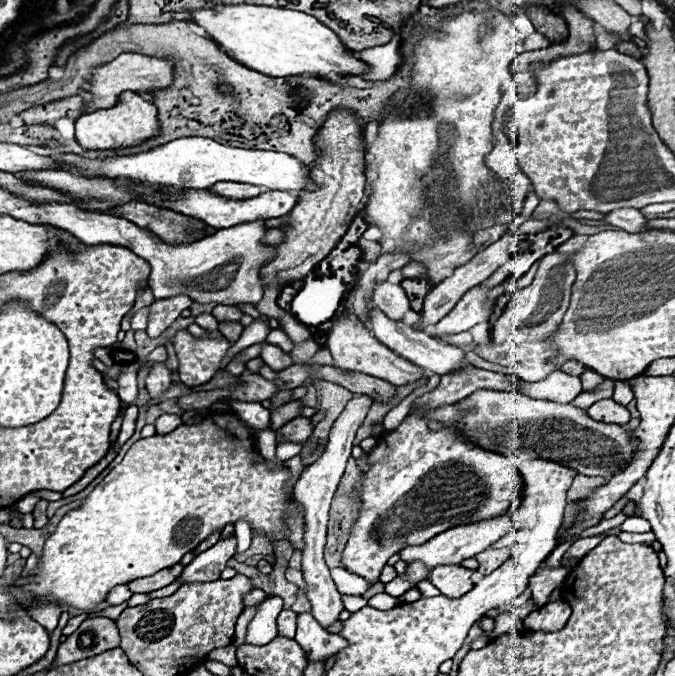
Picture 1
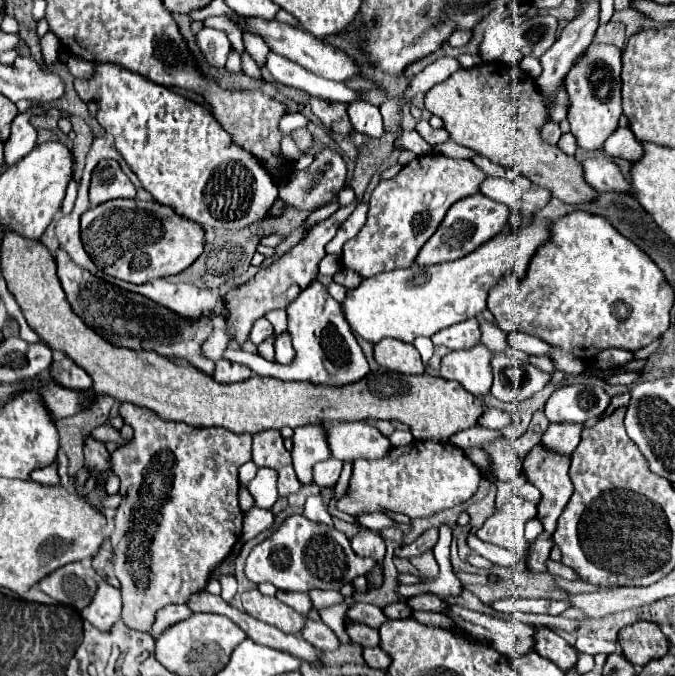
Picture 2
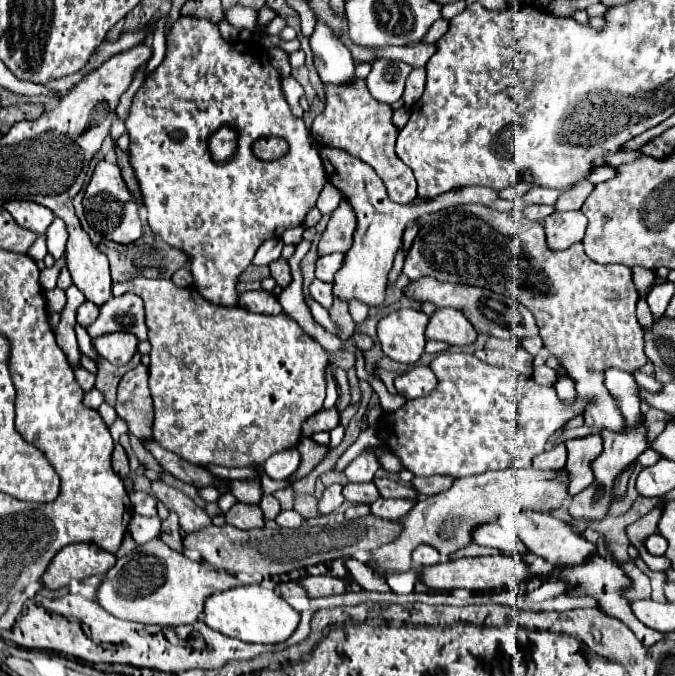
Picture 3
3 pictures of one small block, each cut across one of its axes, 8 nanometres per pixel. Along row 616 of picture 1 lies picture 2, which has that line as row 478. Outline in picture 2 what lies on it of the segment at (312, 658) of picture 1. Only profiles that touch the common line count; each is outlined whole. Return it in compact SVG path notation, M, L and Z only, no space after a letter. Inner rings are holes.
M312 424L296 428L292 442L292 464L296 470L296 478L300 480L300 484L312 484L312 466L320 460L330 458L330 450L326 444L326 426Z

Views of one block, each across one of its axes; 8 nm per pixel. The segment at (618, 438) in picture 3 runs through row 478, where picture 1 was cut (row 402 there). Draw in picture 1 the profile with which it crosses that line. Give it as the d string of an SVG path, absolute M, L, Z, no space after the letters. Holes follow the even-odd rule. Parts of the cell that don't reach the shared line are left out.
M604 398L604 400L594 402L590 408L586 408L586 414L598 422L618 424L618 426L626 426L630 420L630 412L626 410L626 406L616 404L612 398Z

